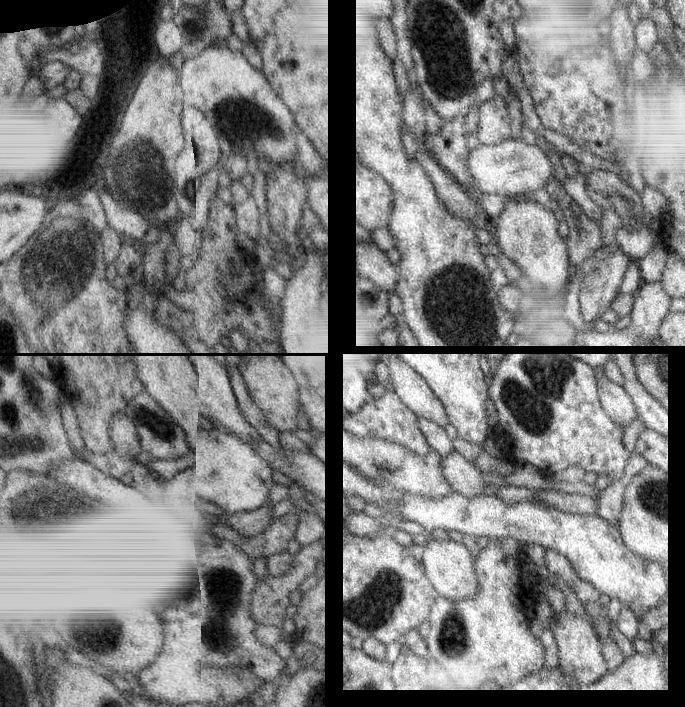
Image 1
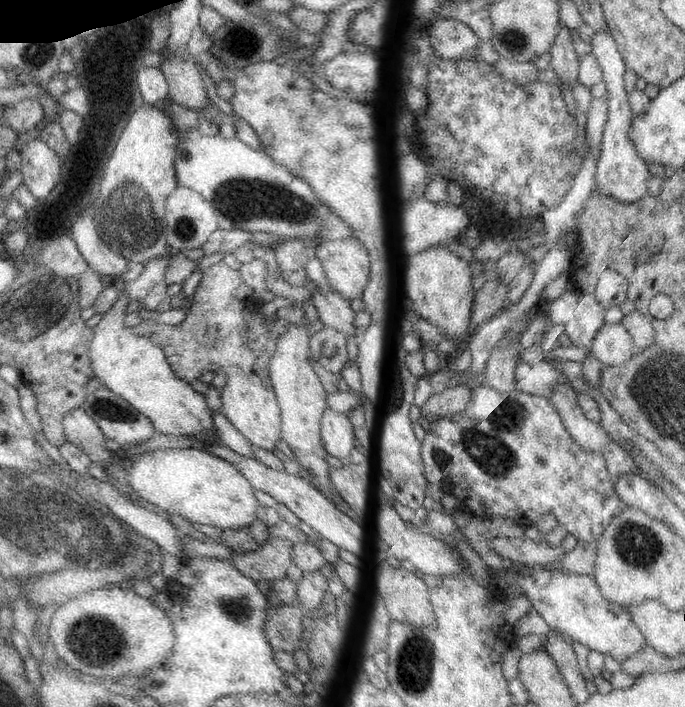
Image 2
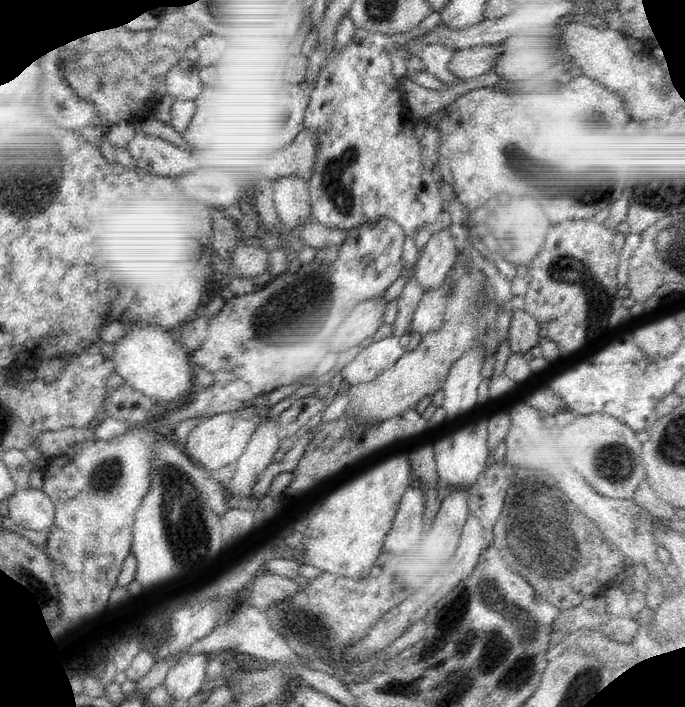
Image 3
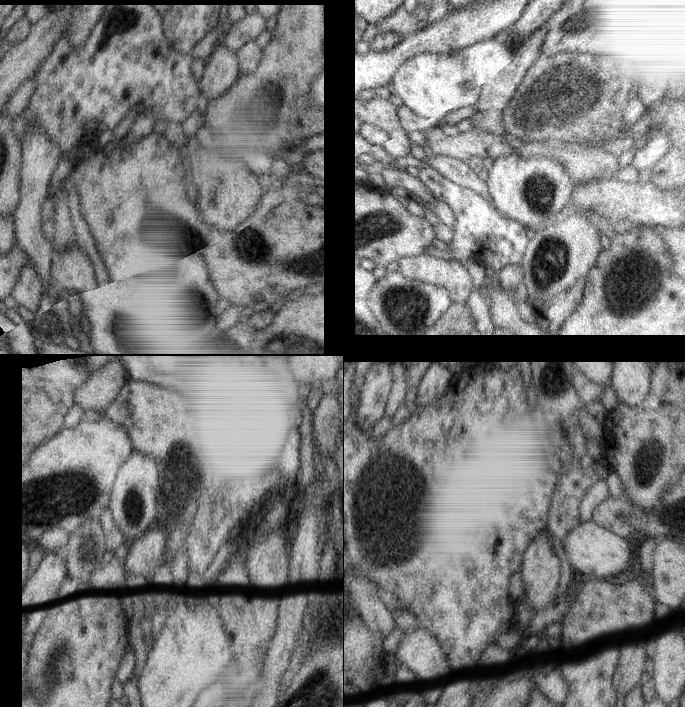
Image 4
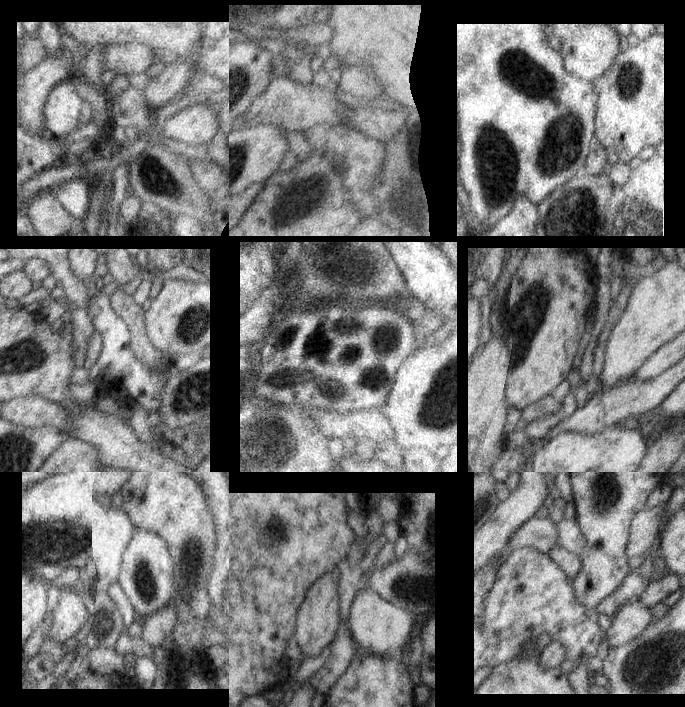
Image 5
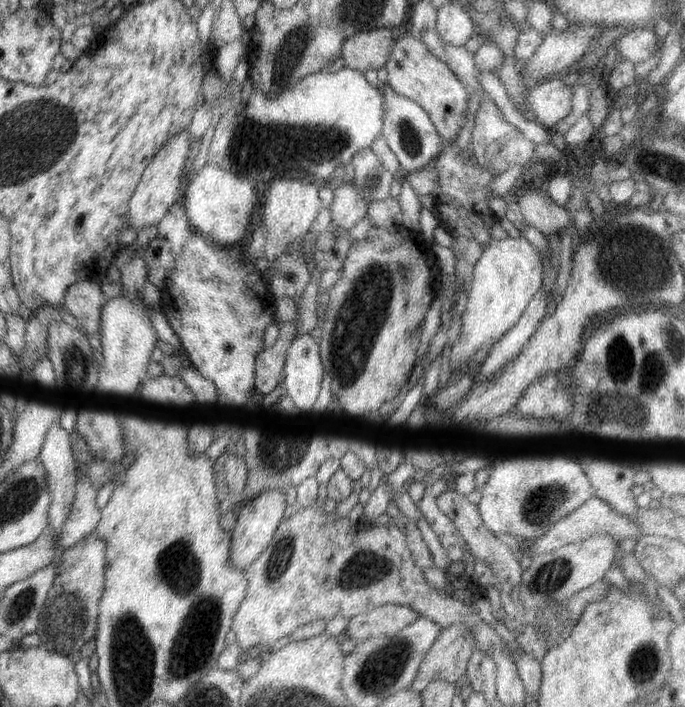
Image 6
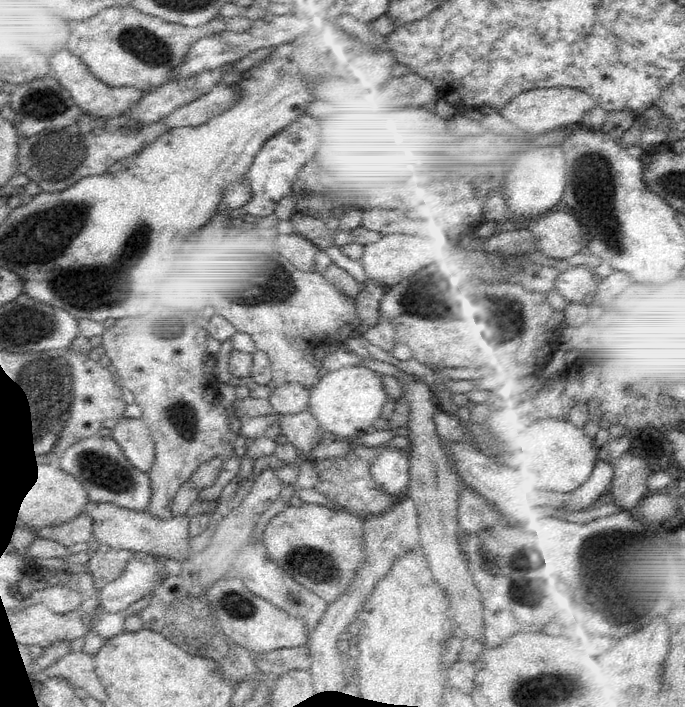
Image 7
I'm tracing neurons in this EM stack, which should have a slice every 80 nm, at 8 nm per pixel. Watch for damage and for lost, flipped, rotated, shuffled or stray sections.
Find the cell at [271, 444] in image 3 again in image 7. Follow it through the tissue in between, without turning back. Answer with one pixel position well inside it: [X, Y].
[579, 283]

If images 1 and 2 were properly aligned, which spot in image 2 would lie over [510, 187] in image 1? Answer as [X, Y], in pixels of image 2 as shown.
[423, 244]

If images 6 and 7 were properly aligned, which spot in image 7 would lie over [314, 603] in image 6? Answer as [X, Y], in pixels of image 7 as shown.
[148, 383]

